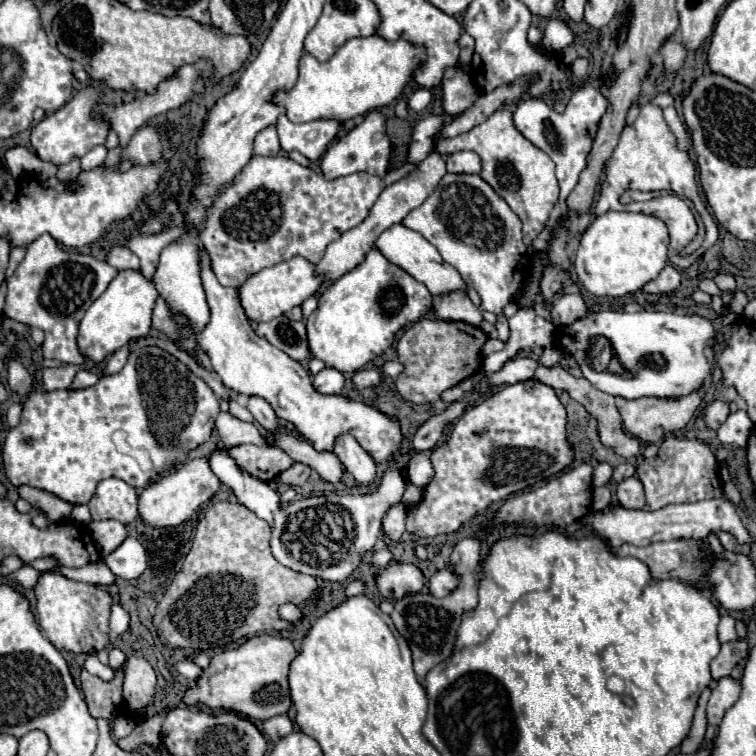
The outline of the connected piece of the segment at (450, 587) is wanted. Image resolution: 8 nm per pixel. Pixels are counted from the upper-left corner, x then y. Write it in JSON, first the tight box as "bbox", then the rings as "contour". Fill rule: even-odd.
{"bbox":[428,570,460,598],"contour":[[[440,570],[436,572],[430,580],[428,580],[428,588],[430,588],[430,594],[436,596],[436,598],[444,598],[448,594],[454,592],[454,588],[458,586],[460,582],[460,576],[450,572],[450,570]]]}

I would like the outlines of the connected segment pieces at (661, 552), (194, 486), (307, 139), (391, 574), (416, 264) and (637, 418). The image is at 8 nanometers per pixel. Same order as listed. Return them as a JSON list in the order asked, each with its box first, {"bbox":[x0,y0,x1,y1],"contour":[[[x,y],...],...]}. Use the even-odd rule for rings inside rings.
[{"bbox":[614,538,712,586],"contour":[[[680,538],[680,540],[670,540],[670,542],[654,542],[654,544],[644,546],[644,548],[638,548],[638,546],[632,546],[632,544],[624,544],[614,554],[616,556],[632,556],[632,558],[642,560],[650,568],[650,574],[656,580],[686,580],[686,582],[694,582],[698,586],[702,586],[698,582],[700,574],[706,572],[708,566],[712,564],[712,556],[708,556],[708,550],[706,550],[704,542],[692,540],[692,538],[690,540]]]},{"bbox":[138,456,222,526],"contour":[[[208,456],[188,460],[180,470],[164,476],[158,482],[152,482],[140,496],[138,496],[138,512],[150,526],[180,526],[182,522],[190,520],[190,516],[200,508],[200,504],[208,502],[218,490],[222,482],[210,468]]]},{"bbox":[276,114,342,160],"contour":[[[286,114],[278,116],[276,126],[282,150],[298,150],[308,160],[320,160],[342,128],[336,118],[320,118],[306,124],[294,124],[286,118]]]},{"bbox":[378,560,426,602],"contour":[[[400,560],[390,562],[378,576],[378,594],[388,602],[398,602],[408,594],[416,594],[426,586],[426,576],[416,564],[406,564]]]},{"bbox":[376,224,468,296],"contour":[[[394,224],[380,234],[380,238],[376,240],[376,248],[380,252],[384,252],[384,256],[392,264],[404,268],[410,276],[414,276],[418,282],[422,282],[430,290],[432,296],[444,296],[444,294],[450,294],[450,292],[468,294],[460,272],[456,268],[452,268],[450,264],[446,264],[442,260],[442,256],[438,254],[438,250],[432,244],[428,244],[418,232],[412,232],[412,230],[404,228],[402,224]]]},{"bbox":[616,392,700,444],"contour":[[[692,392],[680,400],[658,400],[658,398],[638,398],[638,400],[626,400],[626,398],[616,398],[618,412],[622,416],[622,426],[626,432],[646,444],[654,444],[666,434],[680,430],[688,424],[696,408],[700,406],[700,394]]]}]

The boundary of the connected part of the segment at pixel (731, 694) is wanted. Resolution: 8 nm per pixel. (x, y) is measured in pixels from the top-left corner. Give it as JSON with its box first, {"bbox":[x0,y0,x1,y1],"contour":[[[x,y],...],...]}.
{"bbox":[708,676,742,726],"contour":[[[724,676],[718,680],[718,686],[712,690],[712,696],[708,700],[708,724],[718,726],[724,712],[740,698],[742,684],[740,680],[734,680],[732,676]]]}

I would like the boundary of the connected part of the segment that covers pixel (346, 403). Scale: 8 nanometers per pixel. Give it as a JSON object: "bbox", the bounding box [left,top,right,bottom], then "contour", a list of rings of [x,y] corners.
{"bbox":[198,252,404,464],"contour":[[[202,252],[200,264],[202,284],[206,290],[212,318],[204,332],[198,336],[198,346],[206,352],[214,372],[222,378],[222,384],[226,388],[236,394],[264,398],[274,408],[276,416],[286,422],[292,422],[296,430],[316,450],[332,450],[334,440],[340,434],[350,434],[378,464],[390,464],[402,452],[404,436],[396,416],[388,416],[370,404],[352,400],[342,394],[316,392],[308,368],[304,368],[300,362],[292,360],[278,348],[272,348],[268,340],[256,336],[256,332],[250,328],[248,318],[244,316],[244,310],[240,308],[238,290],[226,288],[216,280],[206,252]]]}

